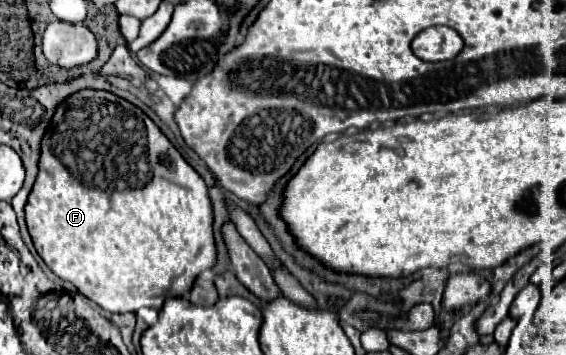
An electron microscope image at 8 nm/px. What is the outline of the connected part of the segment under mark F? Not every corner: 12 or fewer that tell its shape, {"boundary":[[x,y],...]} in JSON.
{"boundary":[[132,103],[42,139],[38,255],[110,313],[216,265],[202,177]]}

